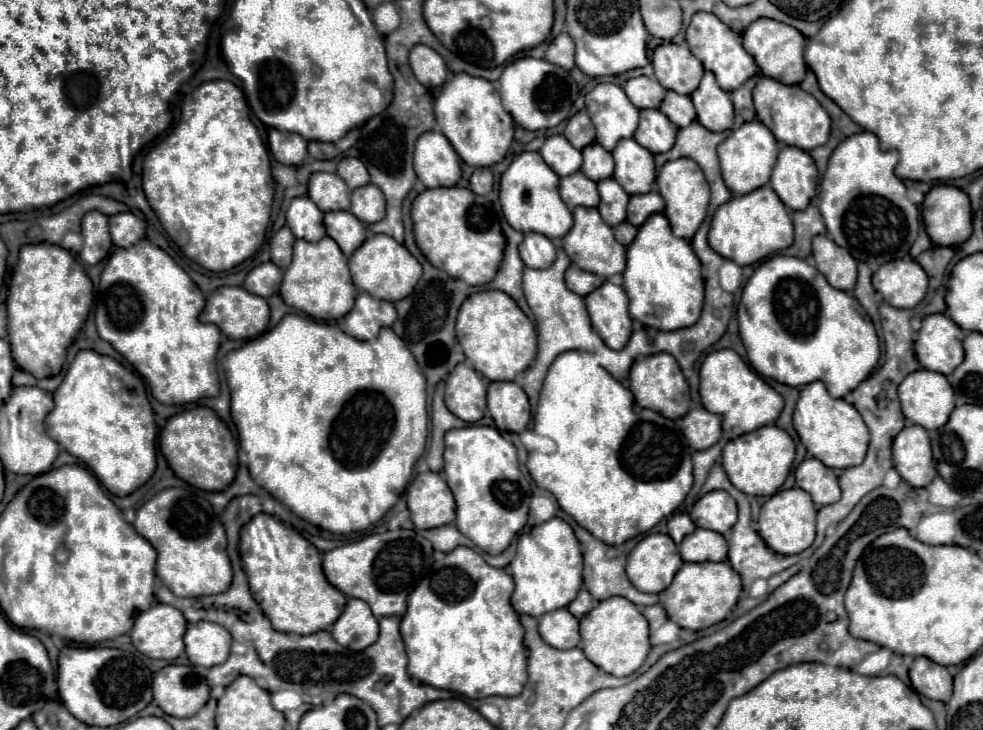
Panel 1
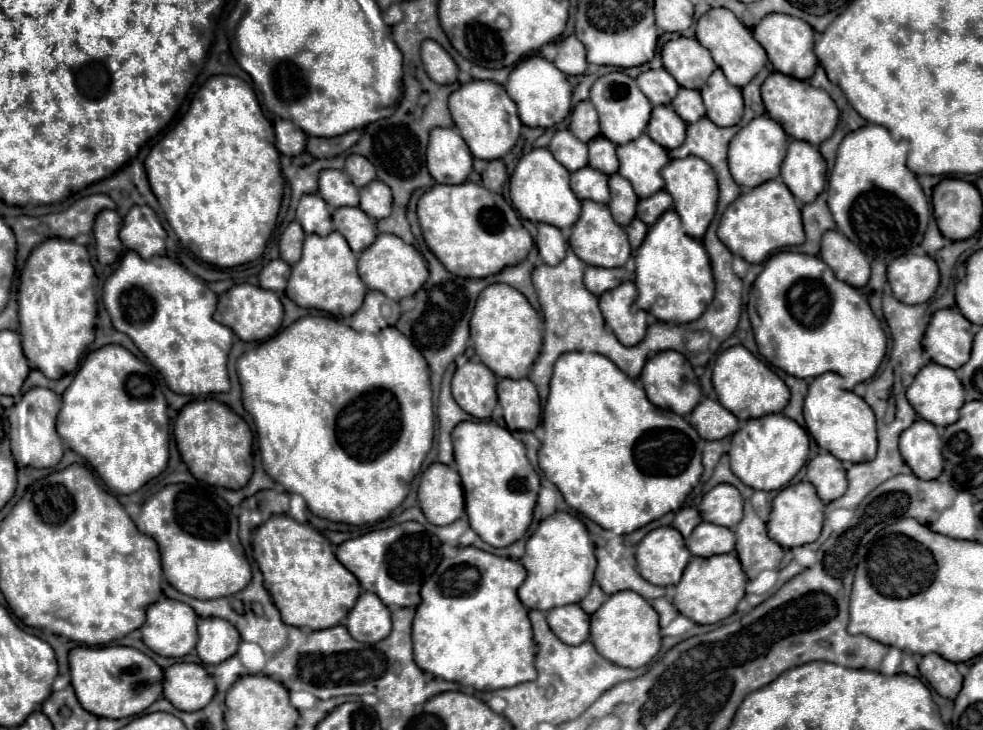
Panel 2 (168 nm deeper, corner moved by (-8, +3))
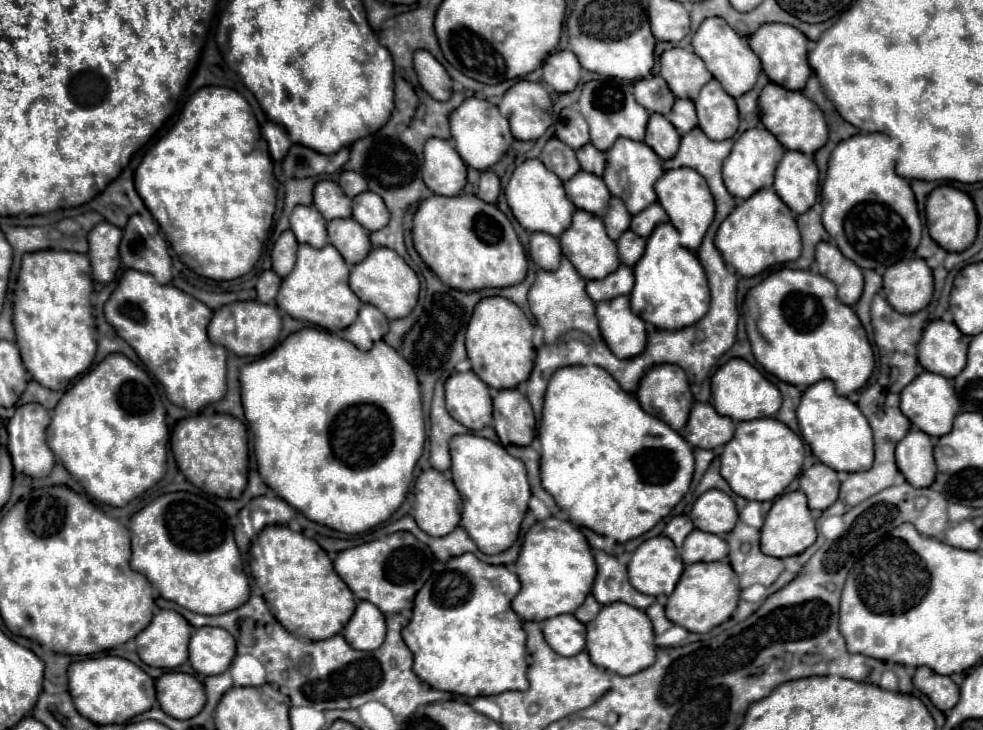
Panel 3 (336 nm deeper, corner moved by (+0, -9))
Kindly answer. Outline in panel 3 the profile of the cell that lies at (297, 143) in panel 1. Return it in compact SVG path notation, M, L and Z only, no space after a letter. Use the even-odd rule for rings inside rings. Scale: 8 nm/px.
M268 121L268 123L262 125L262 137L268 141L272 159L274 161L282 161L284 155L288 153L288 149L290 149L290 145L292 145L292 141L288 139L286 129L282 125L278 125L278 123Z

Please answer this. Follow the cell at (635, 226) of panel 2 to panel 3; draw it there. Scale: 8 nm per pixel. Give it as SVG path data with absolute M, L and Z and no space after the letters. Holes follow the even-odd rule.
M626 231L622 233L622 237L616 241L618 245L618 257L624 265L634 267L638 263L638 257L642 257L644 247L646 247L646 239L638 237L634 231Z

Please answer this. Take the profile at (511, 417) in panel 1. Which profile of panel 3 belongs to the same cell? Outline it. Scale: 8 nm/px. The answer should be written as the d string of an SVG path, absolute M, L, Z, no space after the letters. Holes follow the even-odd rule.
M502 389L494 397L494 429L504 447L532 443L536 419L528 399L518 389Z

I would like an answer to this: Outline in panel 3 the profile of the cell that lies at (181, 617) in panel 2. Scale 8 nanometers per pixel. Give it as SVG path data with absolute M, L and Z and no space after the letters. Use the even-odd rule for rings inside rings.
M162 609L136 637L138 655L150 667L174 669L188 659L190 623L172 609Z

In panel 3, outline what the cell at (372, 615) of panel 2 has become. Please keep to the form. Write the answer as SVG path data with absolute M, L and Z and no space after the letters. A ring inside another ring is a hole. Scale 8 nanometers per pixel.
M360 601L342 635L350 647L360 651L374 651L386 637L386 619L376 605L370 605L370 601Z

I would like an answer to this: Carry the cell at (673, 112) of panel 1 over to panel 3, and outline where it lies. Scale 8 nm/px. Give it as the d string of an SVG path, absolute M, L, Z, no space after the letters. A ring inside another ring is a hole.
M676 99L674 109L666 115L666 119L680 131L680 135L688 133L690 129L694 129L698 125L696 109L690 99Z

